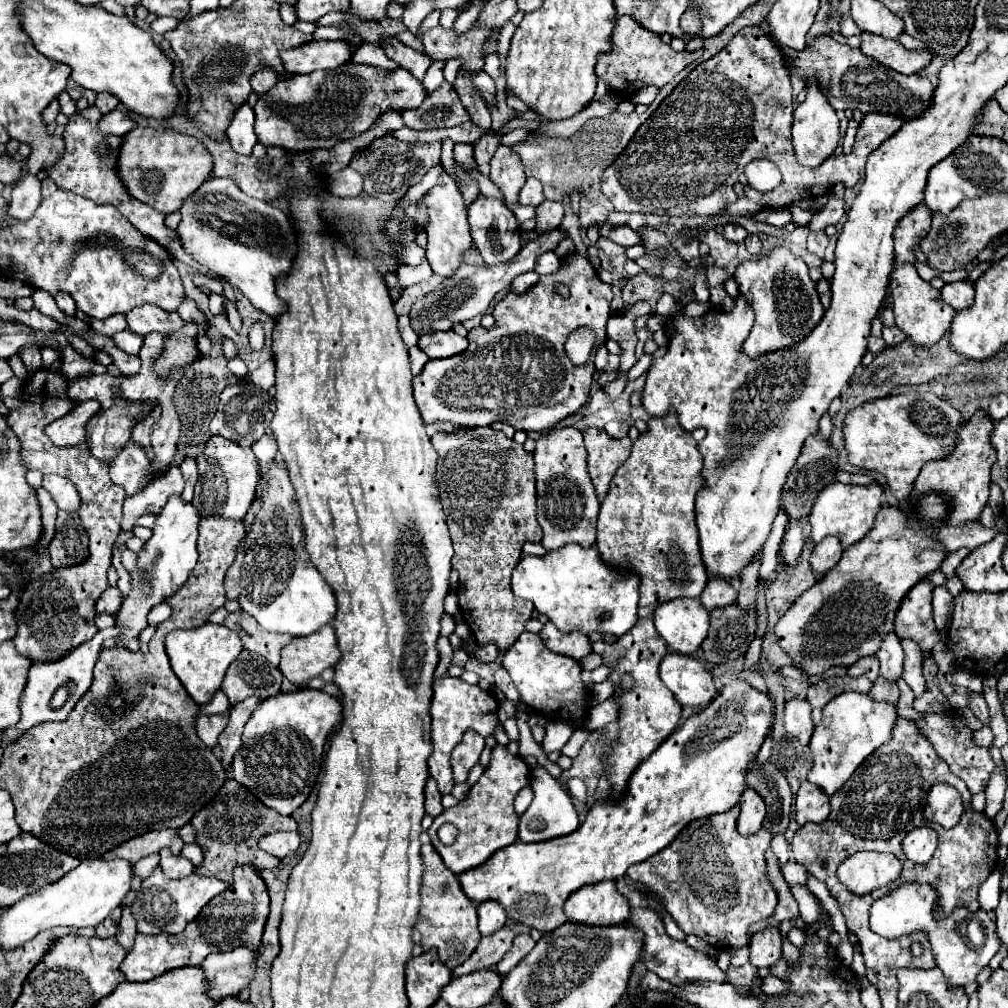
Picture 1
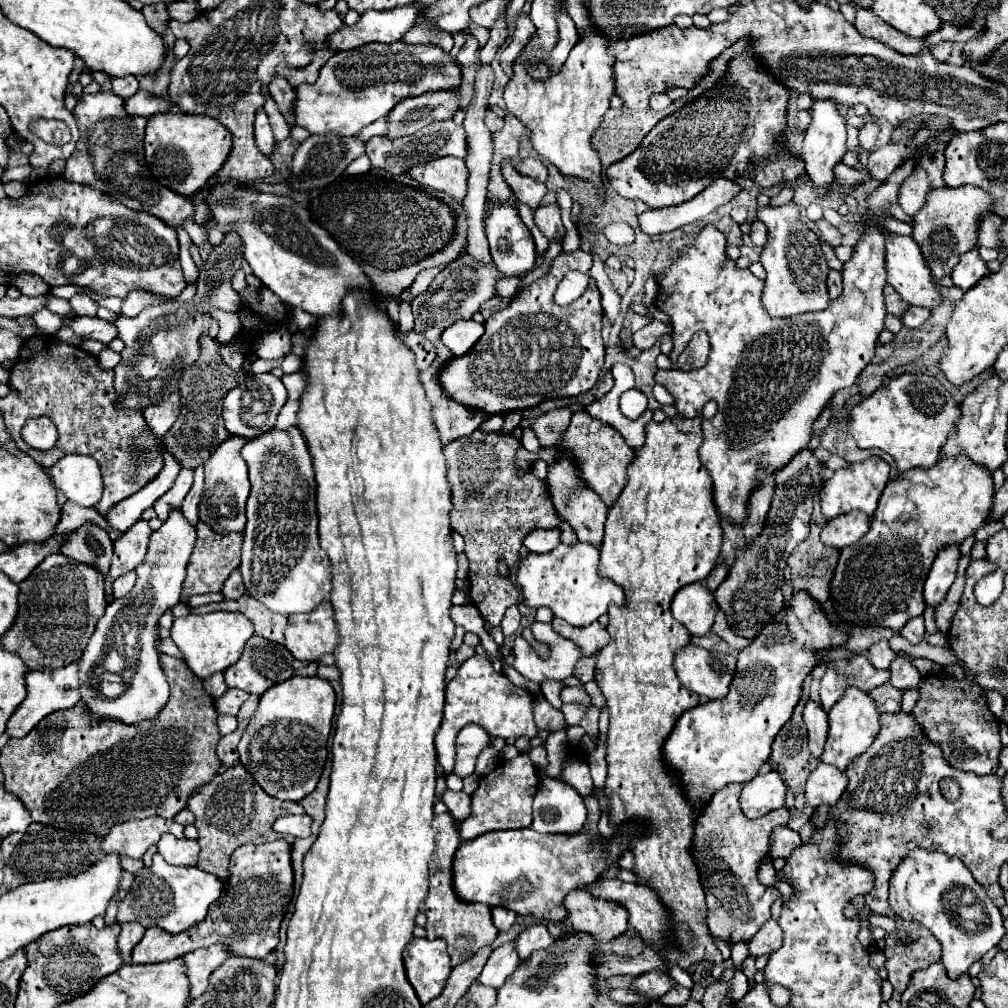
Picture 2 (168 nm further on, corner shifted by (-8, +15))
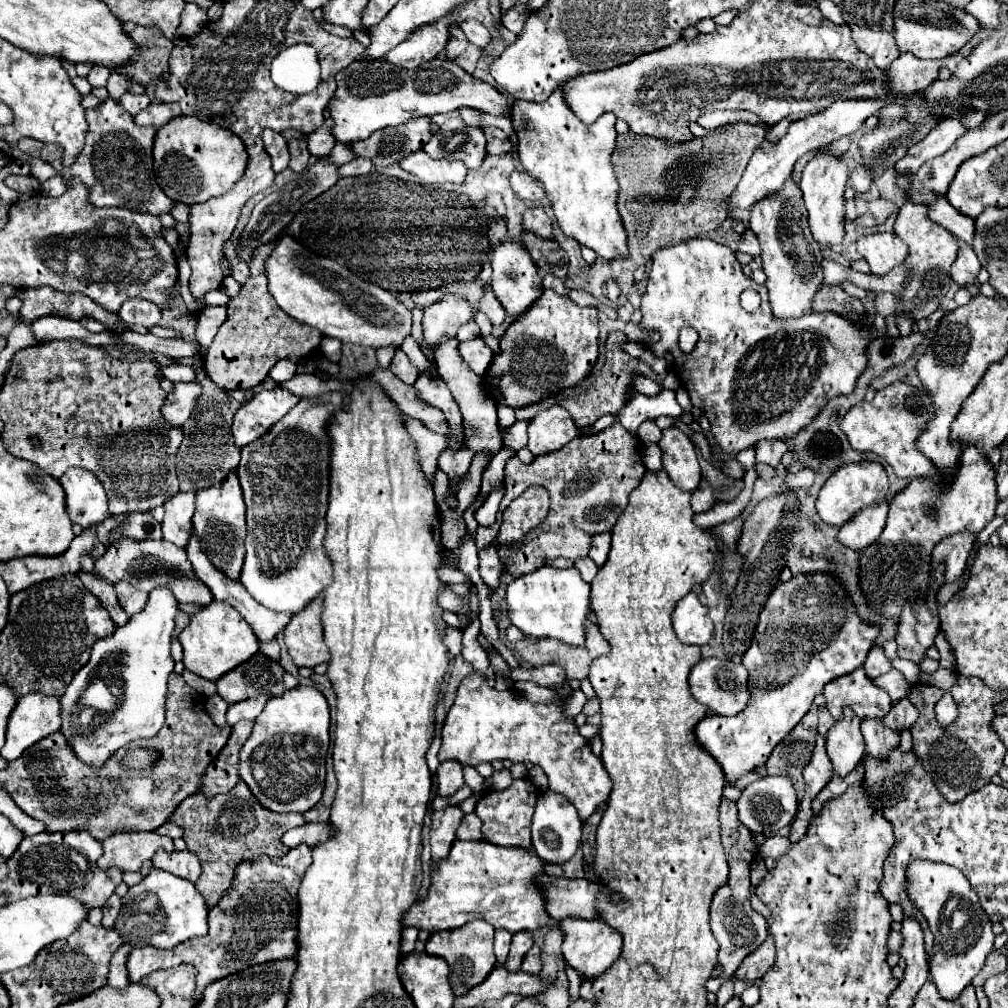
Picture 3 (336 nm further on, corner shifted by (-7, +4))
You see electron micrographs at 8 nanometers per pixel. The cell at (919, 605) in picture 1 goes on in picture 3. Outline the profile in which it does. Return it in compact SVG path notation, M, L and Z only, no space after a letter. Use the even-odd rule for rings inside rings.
M963 531L959 535L949 535L947 539L941 539L933 551L933 569L939 563L945 563L945 581L953 583L963 573L969 551L973 549L975 541L977 535L971 535L971 531Z

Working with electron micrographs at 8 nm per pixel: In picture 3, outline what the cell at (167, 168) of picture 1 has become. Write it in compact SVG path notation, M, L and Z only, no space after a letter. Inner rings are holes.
M181 115L157 131L153 159L155 177L165 195L173 201L195 205L219 197L235 185L247 167L247 149L231 129Z

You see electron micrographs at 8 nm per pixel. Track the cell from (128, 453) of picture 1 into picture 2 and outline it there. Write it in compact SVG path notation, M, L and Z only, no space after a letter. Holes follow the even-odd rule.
M174 392L168 400L160 402L158 406L150 406L144 408L144 420L148 420L148 428L152 428L152 432L156 432L156 440L162 438L162 434L168 432L168 428L172 426L172 422L178 416L178 402L180 394Z

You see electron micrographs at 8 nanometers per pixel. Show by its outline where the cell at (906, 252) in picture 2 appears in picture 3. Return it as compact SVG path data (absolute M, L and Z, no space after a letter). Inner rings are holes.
M876 233L857 241L857 251L871 265L871 273L885 275L907 257L907 245L893 233Z

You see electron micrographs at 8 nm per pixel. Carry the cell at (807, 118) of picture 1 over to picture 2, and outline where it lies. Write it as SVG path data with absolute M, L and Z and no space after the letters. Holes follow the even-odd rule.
M816 100L808 112L812 120L810 120L810 126L806 128L802 156L806 162L806 176L812 180L814 190L824 196L828 188L834 184L832 168L842 160L846 152L846 120L844 116L840 116L840 112L836 112L834 100Z

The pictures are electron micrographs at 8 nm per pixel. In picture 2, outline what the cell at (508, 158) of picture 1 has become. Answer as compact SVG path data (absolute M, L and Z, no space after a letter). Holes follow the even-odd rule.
M510 160L502 162L502 176L506 178L508 186L512 188L514 198L528 204L530 208L538 208L542 202L542 196L548 192L542 182L536 182L528 176L522 176L520 172L516 172L516 166Z

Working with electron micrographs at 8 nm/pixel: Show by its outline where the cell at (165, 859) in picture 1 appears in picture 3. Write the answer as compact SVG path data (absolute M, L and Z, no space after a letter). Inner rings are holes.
M159 849L151 861L153 861L153 867L167 871L175 877L187 879L191 883L195 883L201 875L201 863L199 863L197 855L187 851L187 849L185 851L173 851L173 853Z

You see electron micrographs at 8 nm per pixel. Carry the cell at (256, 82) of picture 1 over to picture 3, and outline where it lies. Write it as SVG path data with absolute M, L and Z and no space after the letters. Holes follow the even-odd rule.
M291 139L289 141L289 151L291 151L291 163L289 169L293 173L303 173L307 163L309 163L309 149L307 149L307 139Z

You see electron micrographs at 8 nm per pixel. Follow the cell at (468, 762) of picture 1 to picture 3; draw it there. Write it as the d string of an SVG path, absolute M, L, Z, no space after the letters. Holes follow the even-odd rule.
M443 761L437 767L437 795L451 797L459 787L463 787L463 765L457 761Z

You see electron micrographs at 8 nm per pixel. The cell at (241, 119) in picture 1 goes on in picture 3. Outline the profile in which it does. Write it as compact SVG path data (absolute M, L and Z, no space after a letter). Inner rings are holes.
M271 129L263 131L263 141L265 141L265 149L273 159L273 171L281 173L283 169L287 169L289 165L289 149L287 149L287 141L281 133L275 133Z

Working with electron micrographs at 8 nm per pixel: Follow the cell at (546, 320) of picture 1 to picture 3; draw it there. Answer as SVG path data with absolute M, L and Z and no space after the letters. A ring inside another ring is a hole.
M545 289L539 301L523 317L515 319L501 337L501 355L495 355L485 381L499 385L509 407L523 407L537 403L549 393L555 395L565 387L583 381L599 355L599 327L597 309L579 307L567 295Z

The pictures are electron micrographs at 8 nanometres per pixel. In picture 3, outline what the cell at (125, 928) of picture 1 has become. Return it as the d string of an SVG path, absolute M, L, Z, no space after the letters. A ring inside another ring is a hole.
M121 945L119 951L115 951L115 955L111 957L111 965L109 965L109 977L107 977L107 985L115 987L115 989L125 989L129 985L127 979L127 969L125 969L125 961L127 955L133 947L131 945Z

